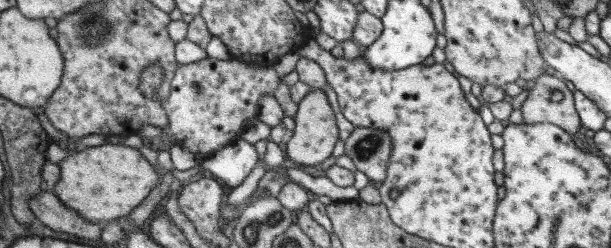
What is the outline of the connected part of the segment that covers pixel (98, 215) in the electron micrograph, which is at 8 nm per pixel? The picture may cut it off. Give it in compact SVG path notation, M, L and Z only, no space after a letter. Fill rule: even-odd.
M99 145L87 147L57 164L60 169L59 180L52 192L59 197L65 207L71 207L89 223L111 221L128 215L135 209L149 191L158 185L157 173L153 167L139 155L137 149L125 145Z

